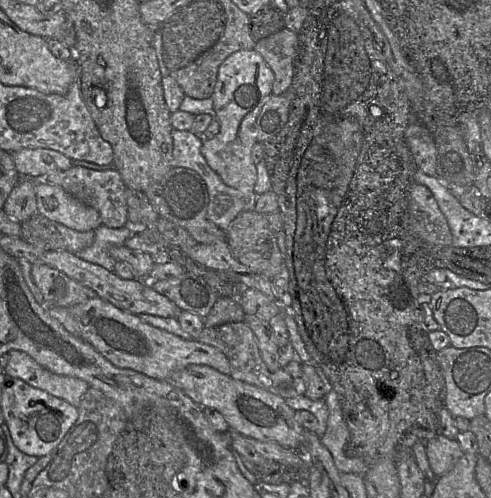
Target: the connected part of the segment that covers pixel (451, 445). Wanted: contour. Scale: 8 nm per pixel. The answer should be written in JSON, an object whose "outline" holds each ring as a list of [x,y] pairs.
{"outline":[[[441,433],[427,440],[425,448],[430,466],[437,477],[452,470],[464,453],[457,440],[449,439]]]}

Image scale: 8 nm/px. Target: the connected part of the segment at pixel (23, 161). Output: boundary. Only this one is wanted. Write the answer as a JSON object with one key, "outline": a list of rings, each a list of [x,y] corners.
{"outline":[[[23,148],[12,153],[15,169],[22,178],[43,180],[52,171],[64,171],[73,165],[70,158],[46,148]]]}

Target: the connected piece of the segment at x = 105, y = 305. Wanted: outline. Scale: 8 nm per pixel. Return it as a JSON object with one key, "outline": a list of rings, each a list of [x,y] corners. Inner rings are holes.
{"outline":[[[100,297],[71,306],[69,310],[78,324],[80,337],[118,368],[131,369],[157,380],[170,380],[176,371],[190,365],[205,365],[216,369],[222,374],[231,375],[229,360],[219,349],[197,340],[184,340],[172,333],[153,327],[143,322],[138,315],[120,310]]]}

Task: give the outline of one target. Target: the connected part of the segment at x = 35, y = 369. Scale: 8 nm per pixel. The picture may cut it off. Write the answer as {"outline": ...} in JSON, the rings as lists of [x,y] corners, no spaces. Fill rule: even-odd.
{"outline":[[[12,350],[8,354],[9,362],[3,370],[8,377],[23,380],[32,387],[65,400],[76,408],[90,387],[82,379],[58,375],[45,369],[23,351]]]}

